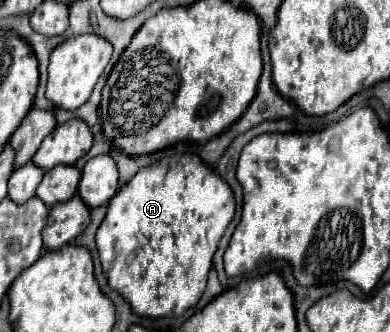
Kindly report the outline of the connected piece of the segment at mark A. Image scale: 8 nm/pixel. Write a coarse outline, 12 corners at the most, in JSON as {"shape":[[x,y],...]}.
{"shape":[[198,154],[138,170],[96,232],[140,316],[182,316],[232,222]]}

